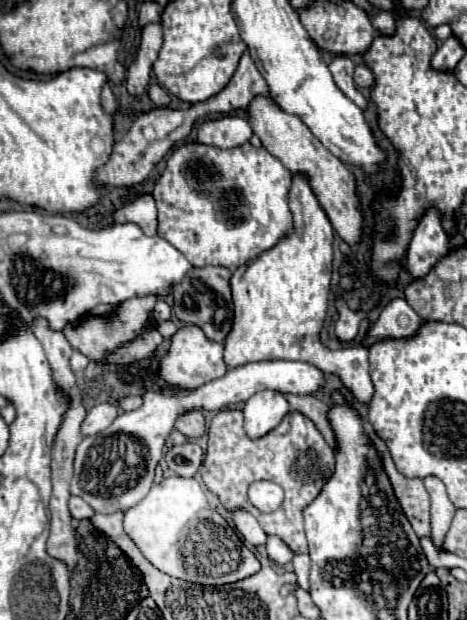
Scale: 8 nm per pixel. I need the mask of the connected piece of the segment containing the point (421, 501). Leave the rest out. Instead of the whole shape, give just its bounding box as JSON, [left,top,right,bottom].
[364,422,430,536]

